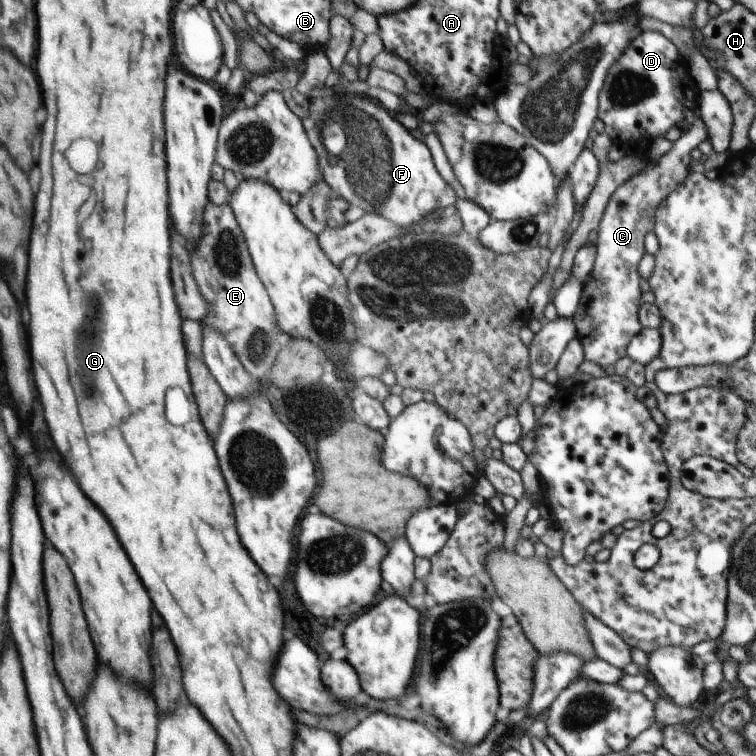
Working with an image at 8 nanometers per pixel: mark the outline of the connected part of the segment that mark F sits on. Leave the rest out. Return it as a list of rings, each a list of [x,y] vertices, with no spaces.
[[[324,87],[316,98],[310,100],[309,114],[308,118],[302,118],[302,124],[317,152],[323,177],[335,196],[344,198],[346,202],[362,208],[364,212],[378,212],[381,217],[398,226],[418,224],[432,212],[448,209],[458,202],[454,189],[442,179],[434,167],[432,154],[426,143],[412,136],[380,102],[364,94],[350,94],[339,88]]]

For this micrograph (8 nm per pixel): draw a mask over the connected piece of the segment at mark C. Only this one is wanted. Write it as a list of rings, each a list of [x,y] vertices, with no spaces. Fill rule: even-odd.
[[[700,120],[672,142],[671,149],[662,158],[658,161],[647,160],[642,172],[621,184],[604,209],[595,243],[596,260],[584,282],[579,308],[573,317],[577,338],[584,348],[584,358],[603,369],[614,366],[618,360],[626,357],[628,344],[643,329],[638,316],[642,296],[638,264],[645,254],[645,236],[654,230],[660,202],[689,175],[691,153],[704,140],[708,140],[708,130]]]

